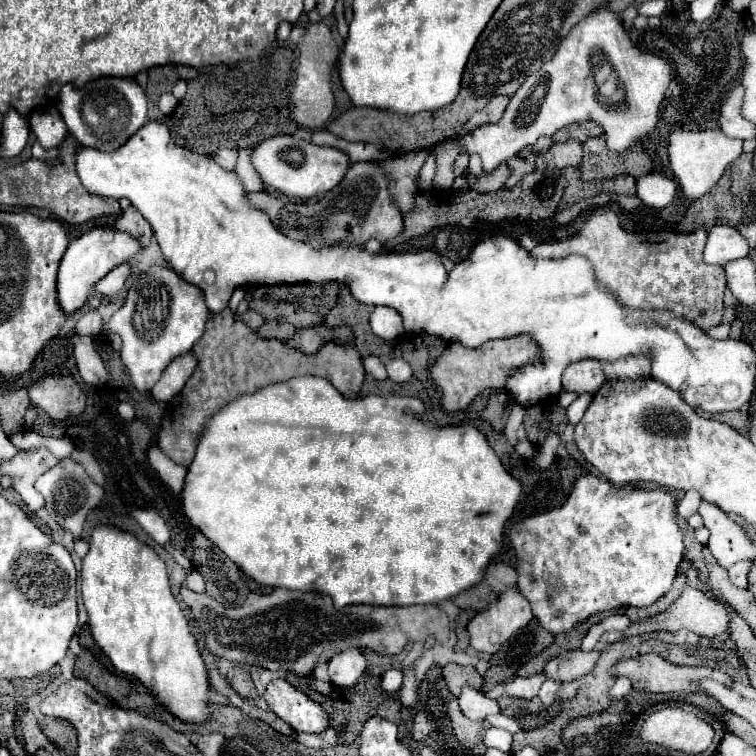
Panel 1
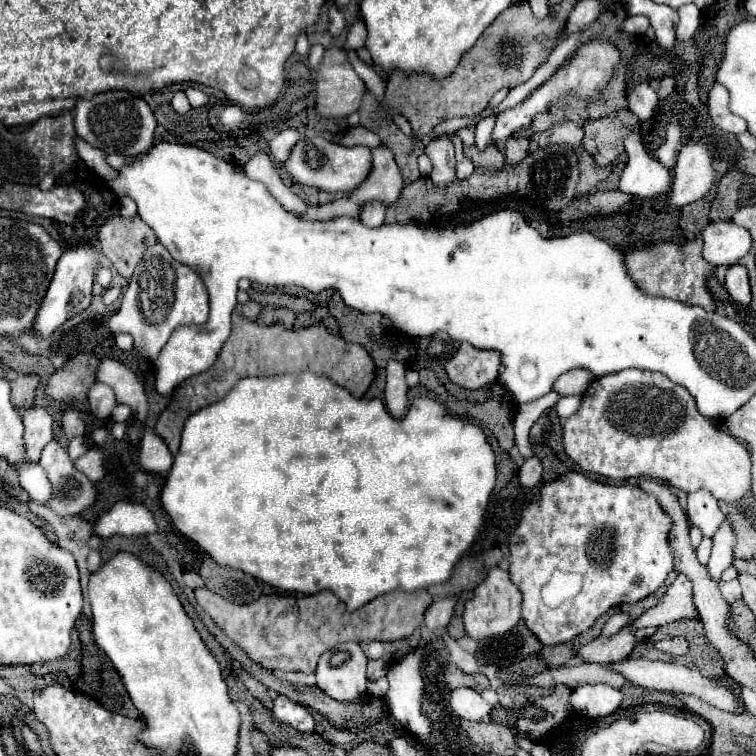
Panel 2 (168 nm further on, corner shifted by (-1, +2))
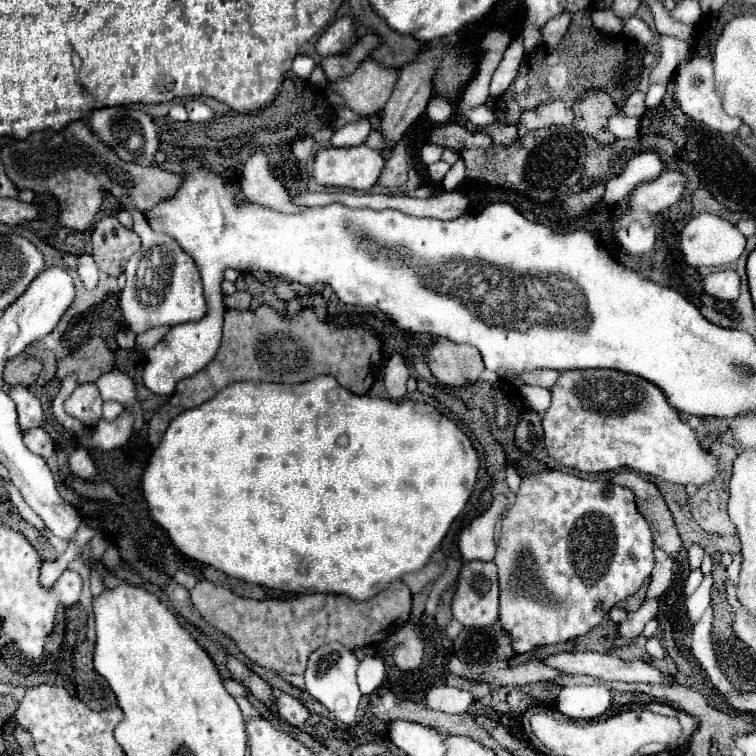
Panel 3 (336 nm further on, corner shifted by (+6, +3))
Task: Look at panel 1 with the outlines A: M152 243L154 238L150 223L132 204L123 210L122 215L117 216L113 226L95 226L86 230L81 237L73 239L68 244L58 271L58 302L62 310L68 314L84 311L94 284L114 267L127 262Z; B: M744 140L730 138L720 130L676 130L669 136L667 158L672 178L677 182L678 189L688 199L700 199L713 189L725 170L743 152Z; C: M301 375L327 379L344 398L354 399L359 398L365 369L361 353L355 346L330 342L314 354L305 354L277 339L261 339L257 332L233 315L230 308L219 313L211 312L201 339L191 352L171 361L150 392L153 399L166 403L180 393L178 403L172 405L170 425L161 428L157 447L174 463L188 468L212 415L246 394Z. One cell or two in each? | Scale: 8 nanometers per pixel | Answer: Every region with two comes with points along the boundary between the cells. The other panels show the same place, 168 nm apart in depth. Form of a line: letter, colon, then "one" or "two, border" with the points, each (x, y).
A: two, border (112, 226), (129, 232), (138, 240), (143, 248)
B: one
C: two, border (191, 352), (196, 360), (196, 364), (180, 392)

